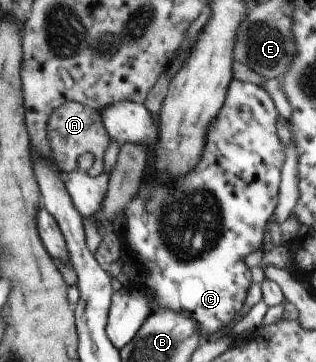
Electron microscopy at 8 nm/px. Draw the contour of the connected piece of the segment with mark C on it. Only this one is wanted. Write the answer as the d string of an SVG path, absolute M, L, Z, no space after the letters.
M233 80L230 82L230 87L227 93L227 98L224 107L218 114L218 117L211 123L209 127L209 134L207 135L207 146L204 150L202 159L198 164L198 167L194 171L191 171L187 176L178 178L177 180L171 180L162 185L161 178L157 173L157 168L153 165L157 162L157 147L161 143L161 125L160 119L154 116L149 110L146 104L141 104L135 101L126 100L124 102L116 102L113 105L106 106L101 111L104 125L109 131L111 137L118 143L119 146L124 145L125 141L132 143L142 144L149 151L149 165L147 166L147 173L145 174L145 180L143 180L143 186L140 193L133 198L131 204L127 207L124 213L127 215L127 224L124 229L115 228L122 239L124 249L123 259L126 262L134 263L132 255L140 255L147 262L146 269L141 272L145 272L147 290L151 291L153 295L153 307L157 310L174 310L186 312L189 316L192 316L201 327L203 333L202 340L206 341L207 335L216 333L220 329L224 329L228 323L234 323L234 319L238 319L238 315L242 315L242 311L246 311L246 307L250 307L250 303L246 303L246 299L250 299L250 287L254 286L254 279L250 278L249 269L244 265L244 257L252 251L263 251L262 245L264 245L264 233L266 233L266 225L270 223L270 219L274 219L274 211L278 211L278 199L282 199L282 171L286 171L286 148L281 144L278 133L276 133L276 121L278 121L278 111L272 103L271 97L260 86L252 84L250 82L242 82L240 80Z

